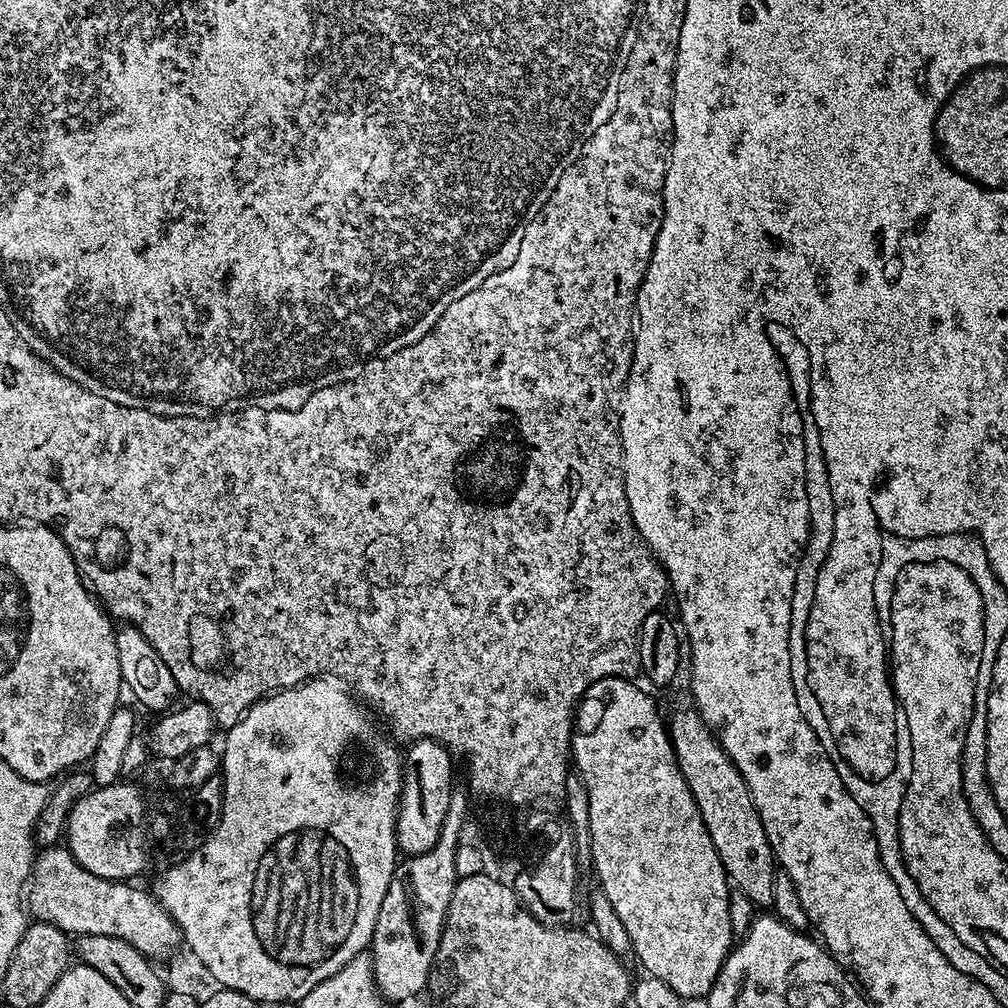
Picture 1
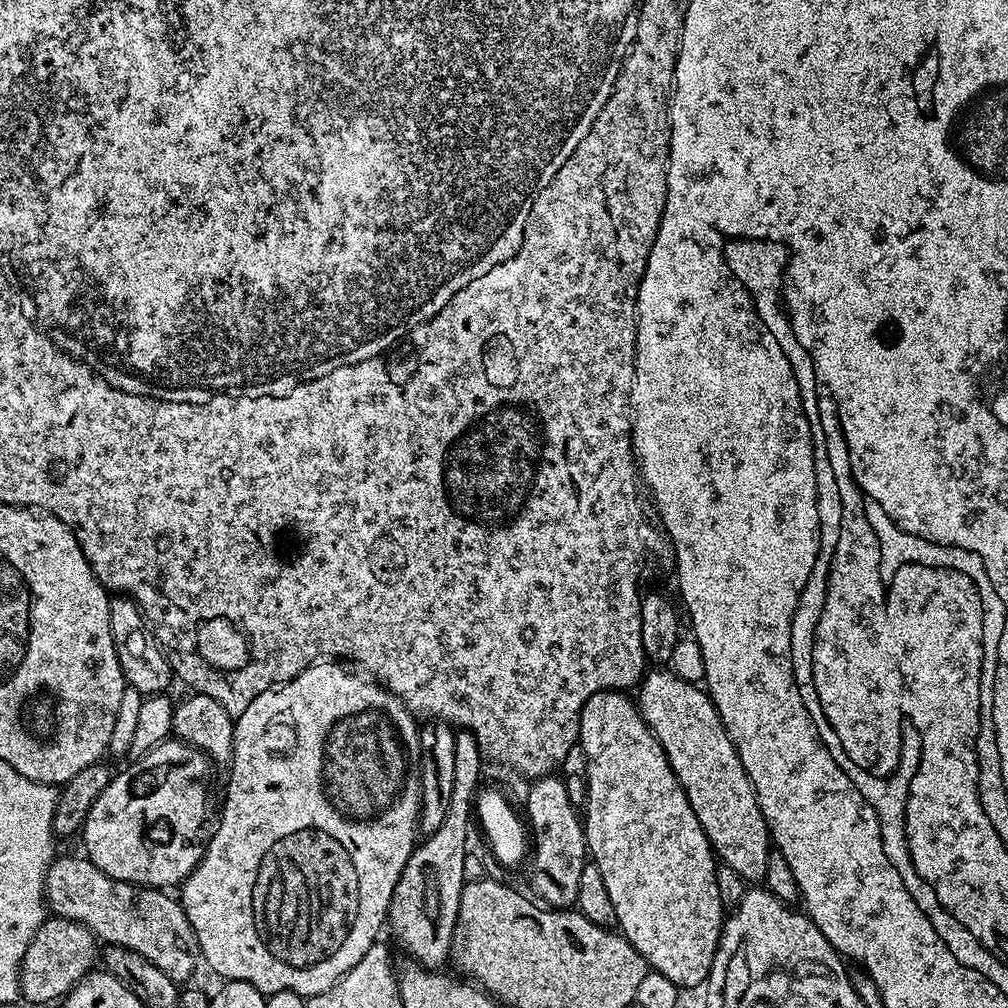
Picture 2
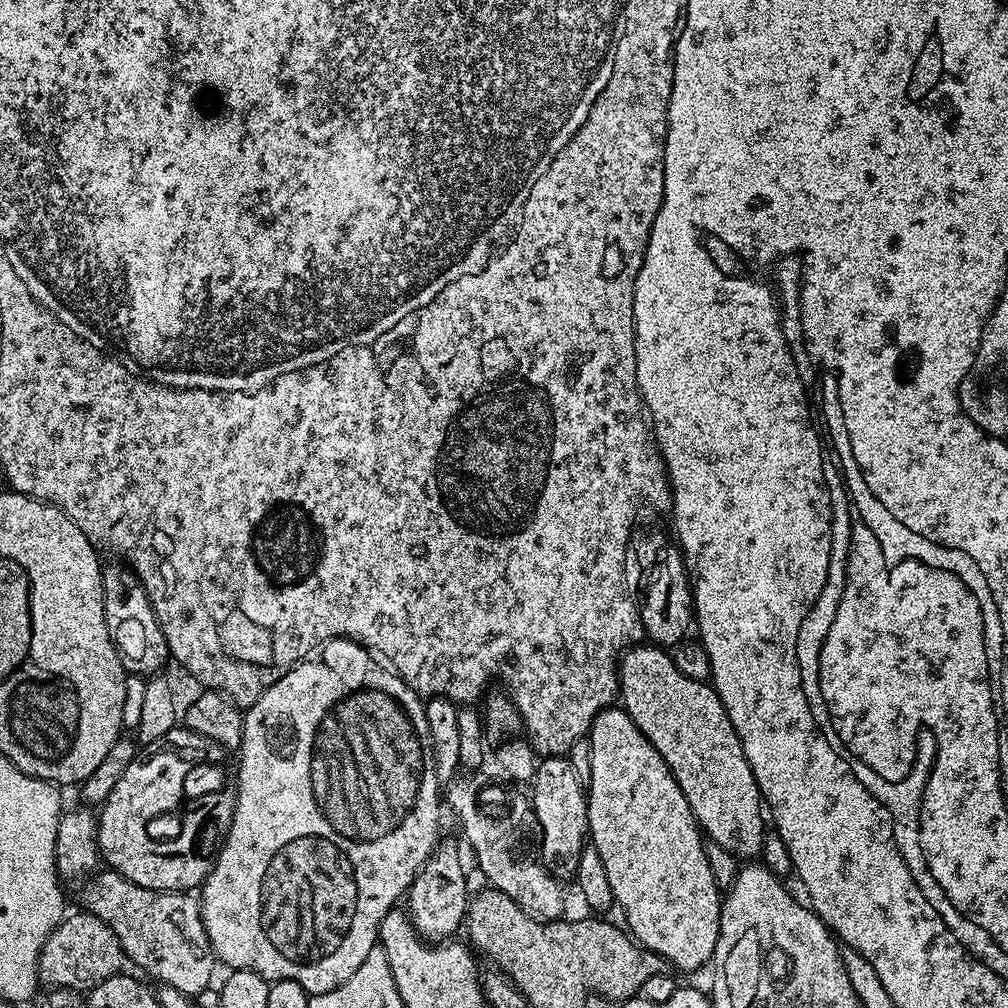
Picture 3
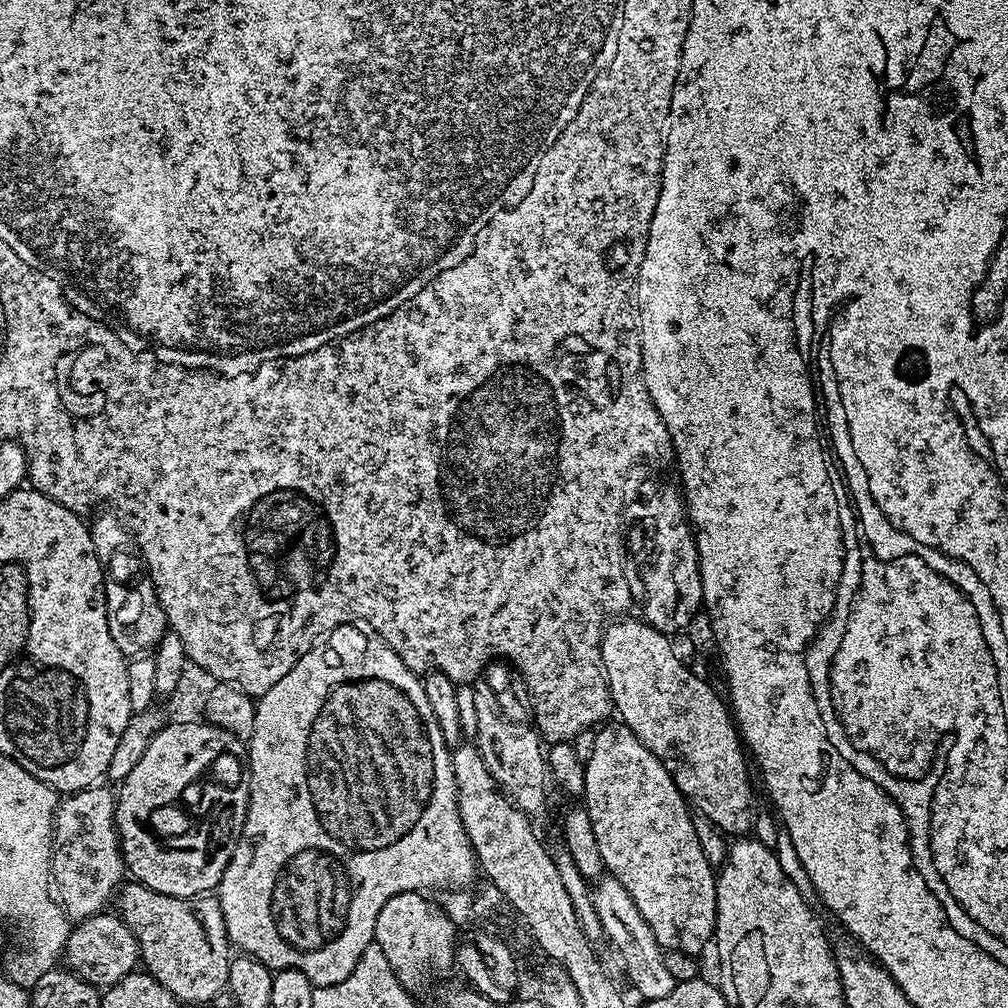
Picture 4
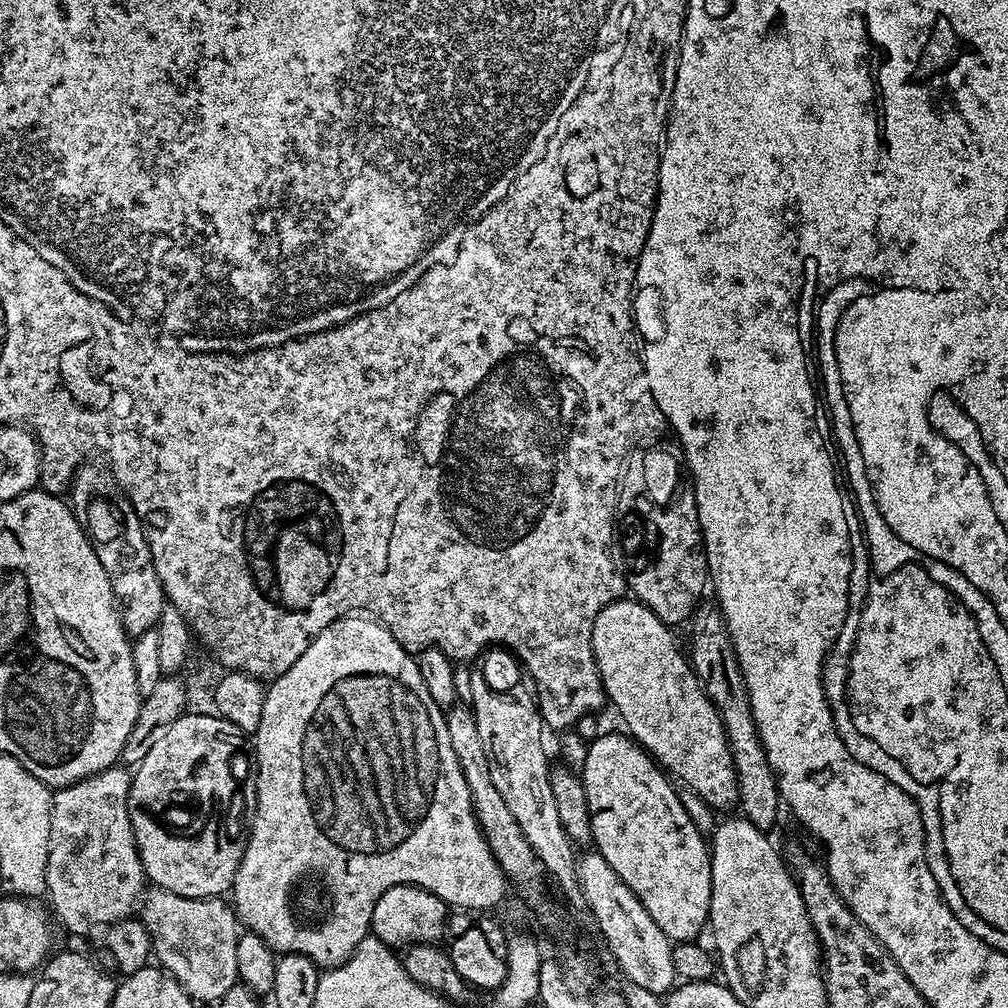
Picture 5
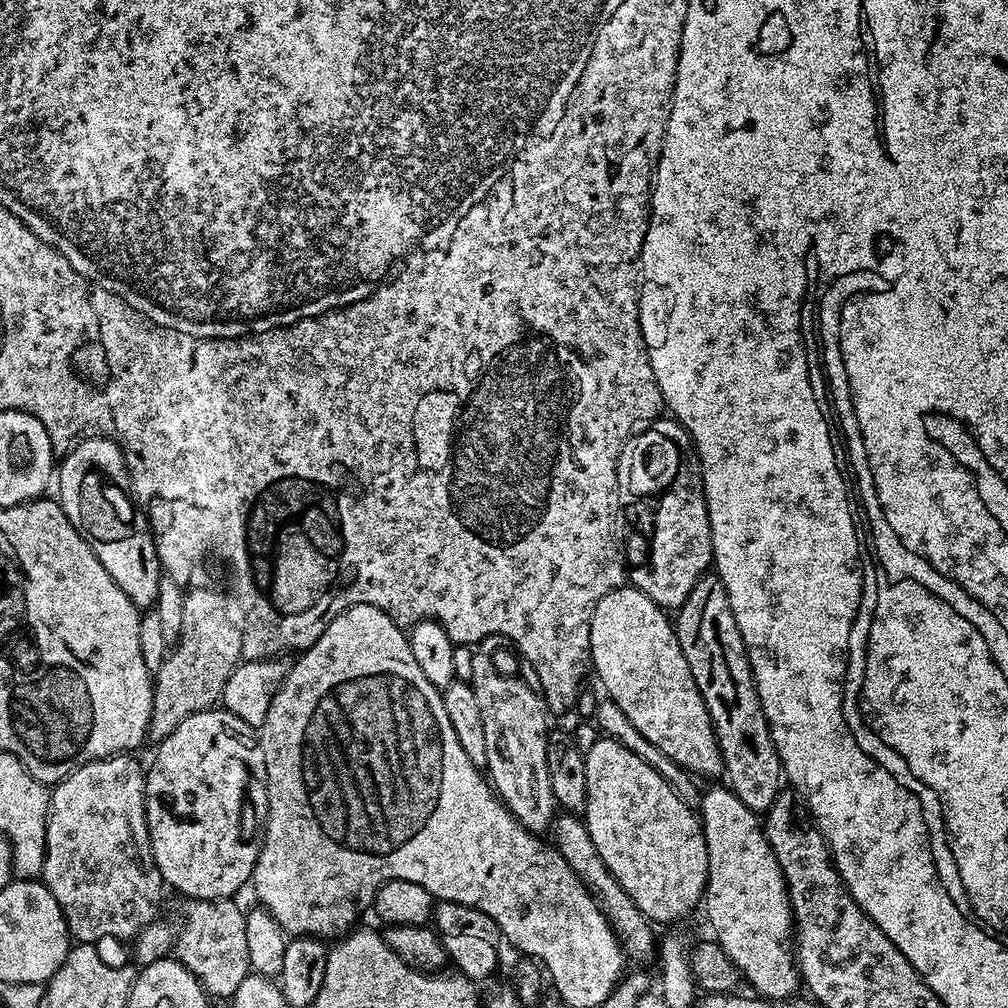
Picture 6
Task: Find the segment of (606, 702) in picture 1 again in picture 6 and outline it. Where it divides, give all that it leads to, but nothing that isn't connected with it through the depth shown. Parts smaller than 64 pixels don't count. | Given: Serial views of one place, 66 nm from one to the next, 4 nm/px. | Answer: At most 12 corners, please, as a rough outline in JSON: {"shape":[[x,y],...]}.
{"shape":[[600,738],[582,819],[657,925],[708,886],[697,813],[638,754]]}

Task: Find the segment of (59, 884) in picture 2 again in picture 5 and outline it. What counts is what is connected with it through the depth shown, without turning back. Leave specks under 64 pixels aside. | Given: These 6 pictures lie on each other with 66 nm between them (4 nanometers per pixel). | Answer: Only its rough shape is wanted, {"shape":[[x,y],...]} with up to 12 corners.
{"shape":[[149,887],[138,919],[193,1001],[238,982],[231,903]]}

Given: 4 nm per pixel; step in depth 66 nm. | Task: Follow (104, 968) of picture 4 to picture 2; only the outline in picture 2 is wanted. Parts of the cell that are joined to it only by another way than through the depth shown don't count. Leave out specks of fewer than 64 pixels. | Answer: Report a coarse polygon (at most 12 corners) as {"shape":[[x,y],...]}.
{"shape":[[47,917],[20,967],[21,997],[55,1003],[88,975],[98,941]]}

